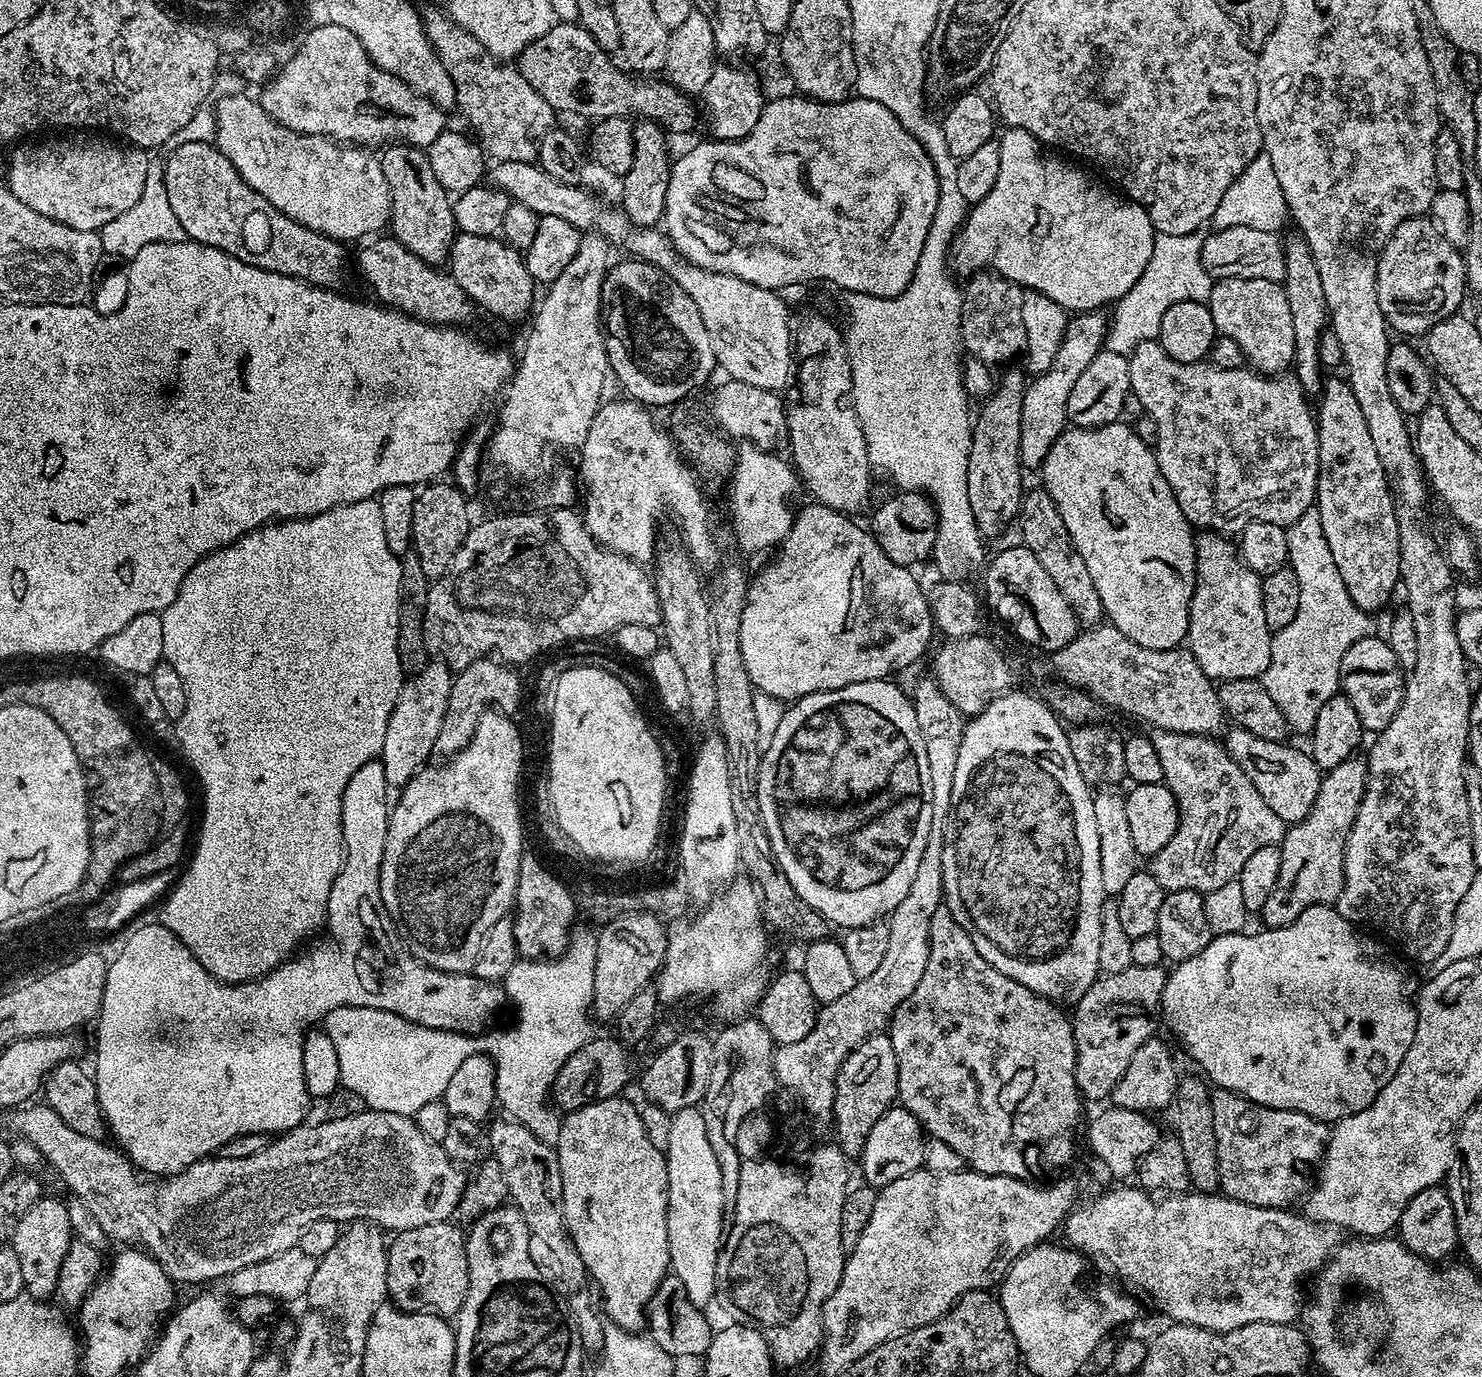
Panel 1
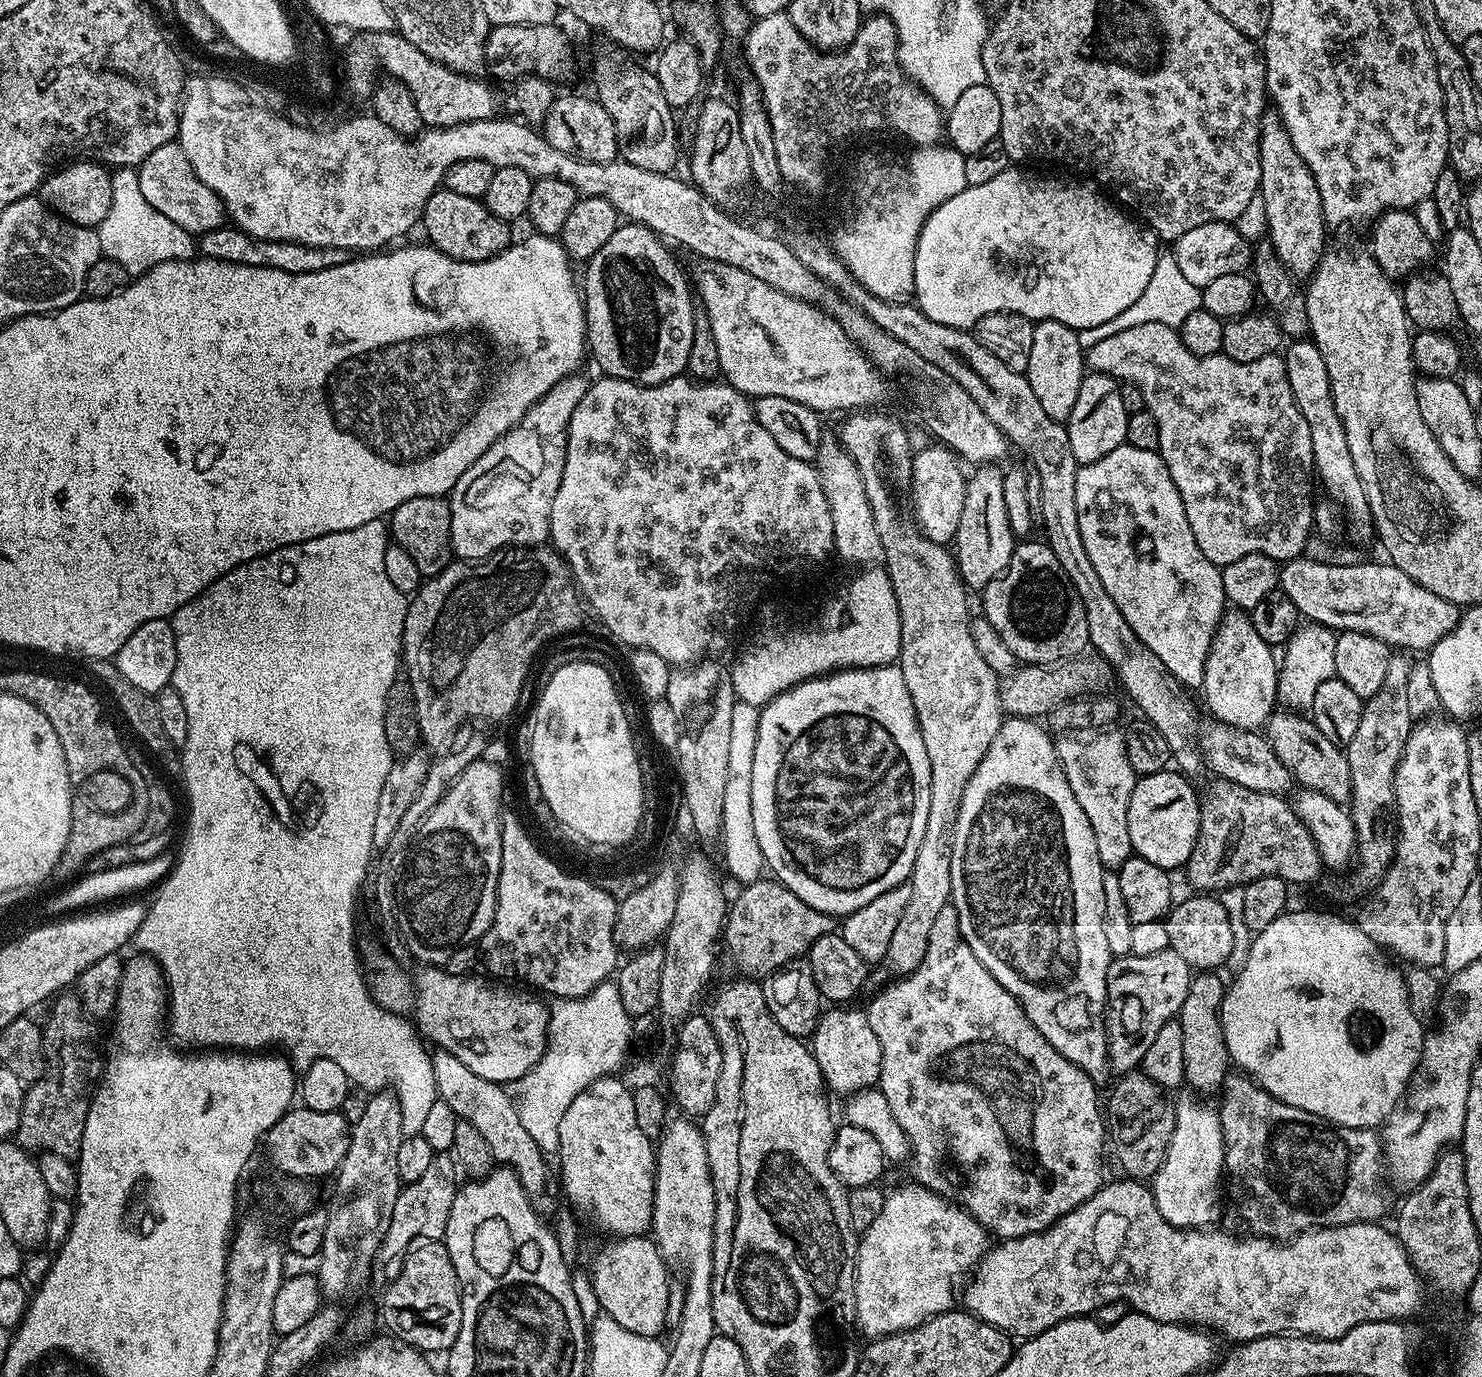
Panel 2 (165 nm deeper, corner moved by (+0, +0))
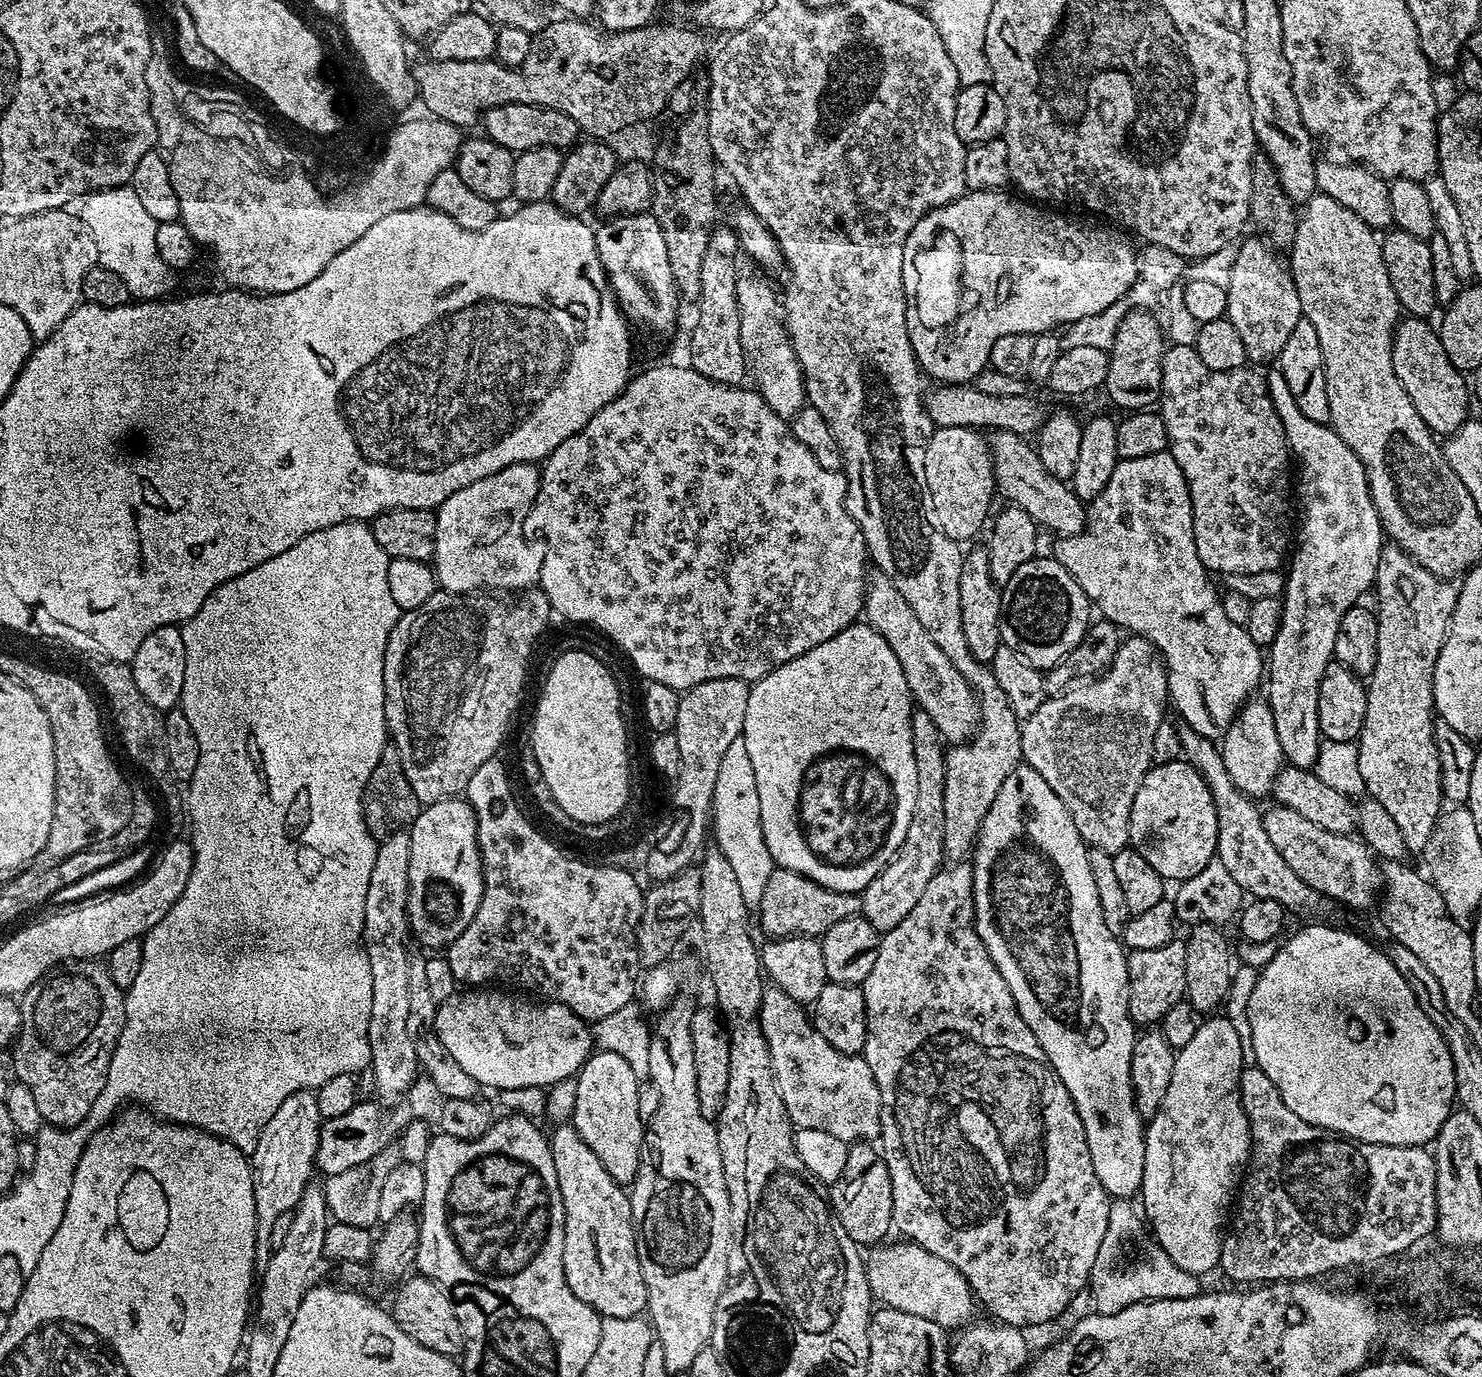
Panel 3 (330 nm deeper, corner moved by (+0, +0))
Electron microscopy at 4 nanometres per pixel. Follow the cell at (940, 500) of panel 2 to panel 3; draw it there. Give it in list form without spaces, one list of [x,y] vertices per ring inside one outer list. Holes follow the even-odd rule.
[[[936,428],[924,455],[923,477],[934,523],[941,532],[957,542],[974,539],[980,527],[989,523],[993,511],[992,496],[997,495],[992,449],[989,441],[980,436],[983,435],[975,428]]]

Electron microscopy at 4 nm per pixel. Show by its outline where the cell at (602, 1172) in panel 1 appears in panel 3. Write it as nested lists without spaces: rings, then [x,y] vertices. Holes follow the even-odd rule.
[[[596,1050],[576,1073],[574,1083],[576,1097],[570,1123],[617,1183],[631,1185],[638,1174],[646,1131],[646,1121],[638,1114],[638,1086],[641,1081],[634,1070],[630,1070],[630,1062],[626,1062],[622,1054]]]

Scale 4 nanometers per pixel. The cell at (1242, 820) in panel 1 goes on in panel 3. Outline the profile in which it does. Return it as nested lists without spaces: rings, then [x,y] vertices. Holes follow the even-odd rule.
[[[1272,806],[1269,812],[1263,813],[1263,817],[1266,834],[1270,834],[1274,850],[1286,858],[1286,866],[1290,866],[1306,886],[1321,896],[1330,897],[1340,906],[1349,904],[1352,908],[1368,908],[1377,903],[1382,888],[1382,872],[1377,857],[1367,844],[1359,839],[1352,840],[1351,835],[1330,833],[1290,808]]]

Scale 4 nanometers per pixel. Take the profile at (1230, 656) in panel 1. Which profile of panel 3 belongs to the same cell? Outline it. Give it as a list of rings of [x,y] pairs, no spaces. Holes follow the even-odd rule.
[[[1252,698],[1236,714],[1232,725],[1224,731],[1218,747],[1222,762],[1226,762],[1226,774],[1234,778],[1234,786],[1251,798],[1268,796],[1273,791],[1276,776],[1285,763],[1282,745],[1278,743],[1278,730],[1274,730],[1274,714],[1267,699]]]

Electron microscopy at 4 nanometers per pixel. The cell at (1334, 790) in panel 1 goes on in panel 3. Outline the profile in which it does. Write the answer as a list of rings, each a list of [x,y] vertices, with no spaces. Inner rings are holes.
[[[1391,542],[1385,543],[1380,549],[1380,557],[1378,558],[1378,570],[1376,571],[1376,582],[1374,585],[1374,593],[1376,592],[1376,604],[1374,603],[1376,621],[1378,622],[1378,662],[1374,666],[1372,675],[1367,681],[1366,687],[1368,697],[1366,698],[1366,718],[1364,725],[1358,737],[1356,749],[1358,750],[1358,770],[1362,774],[1362,782],[1364,783],[1367,795],[1373,800],[1382,802],[1382,806],[1386,806],[1387,812],[1394,818],[1394,822],[1398,825],[1398,830],[1402,830],[1402,838],[1406,842],[1409,853],[1415,854],[1420,852],[1432,840],[1432,835],[1437,835],[1438,825],[1442,820],[1442,811],[1440,812],[1440,804],[1442,805],[1442,789],[1440,787],[1440,763],[1438,762],[1438,746],[1434,738],[1434,666],[1438,662],[1438,654],[1444,645],[1444,639],[1448,633],[1448,627],[1452,621],[1454,614],[1454,606],[1458,602],[1458,594],[1460,589],[1455,579],[1444,580],[1440,576],[1430,574],[1430,570],[1422,567],[1417,560],[1406,555],[1400,547]]]

